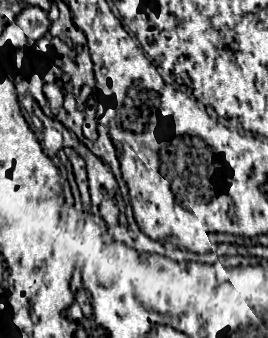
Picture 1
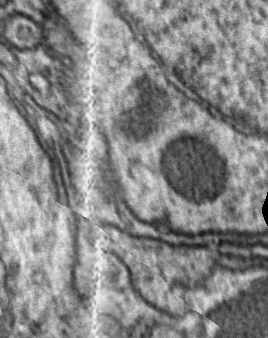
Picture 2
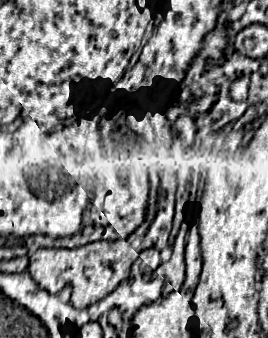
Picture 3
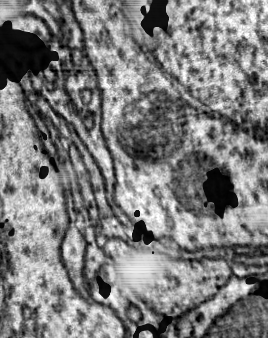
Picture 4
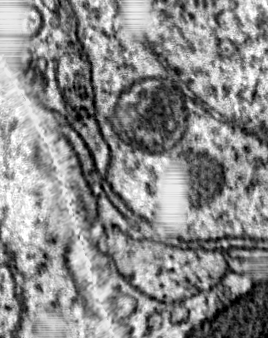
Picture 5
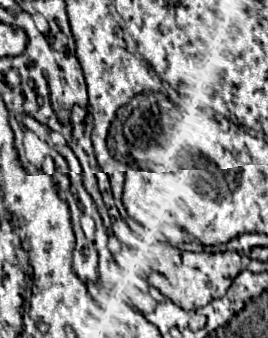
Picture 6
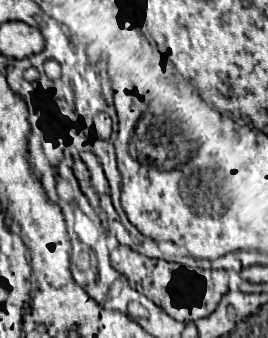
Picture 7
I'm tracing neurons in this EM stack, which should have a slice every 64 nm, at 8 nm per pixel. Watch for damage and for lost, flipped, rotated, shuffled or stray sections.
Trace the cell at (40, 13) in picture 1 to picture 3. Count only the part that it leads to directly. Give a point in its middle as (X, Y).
(254, 41)

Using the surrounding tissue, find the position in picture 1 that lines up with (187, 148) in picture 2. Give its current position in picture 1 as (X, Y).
(185, 147)

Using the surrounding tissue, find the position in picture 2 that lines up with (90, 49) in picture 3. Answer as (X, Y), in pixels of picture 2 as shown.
(189, 20)

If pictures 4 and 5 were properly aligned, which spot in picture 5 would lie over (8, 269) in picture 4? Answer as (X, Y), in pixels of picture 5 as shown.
(14, 279)

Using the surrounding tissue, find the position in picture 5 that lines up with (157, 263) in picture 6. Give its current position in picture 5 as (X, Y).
(141, 260)

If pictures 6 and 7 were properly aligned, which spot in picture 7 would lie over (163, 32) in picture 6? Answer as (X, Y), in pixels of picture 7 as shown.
(171, 15)

